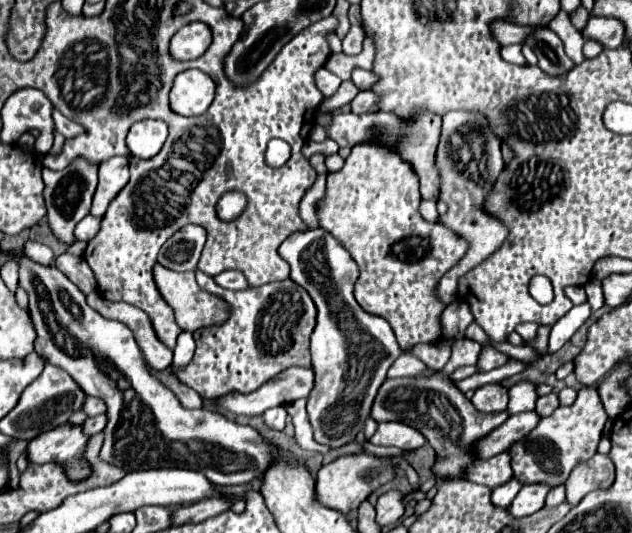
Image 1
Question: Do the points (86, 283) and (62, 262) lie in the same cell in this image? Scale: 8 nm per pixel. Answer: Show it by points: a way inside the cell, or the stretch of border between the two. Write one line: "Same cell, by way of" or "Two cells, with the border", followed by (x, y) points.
Same cell, by way of (74, 273)

